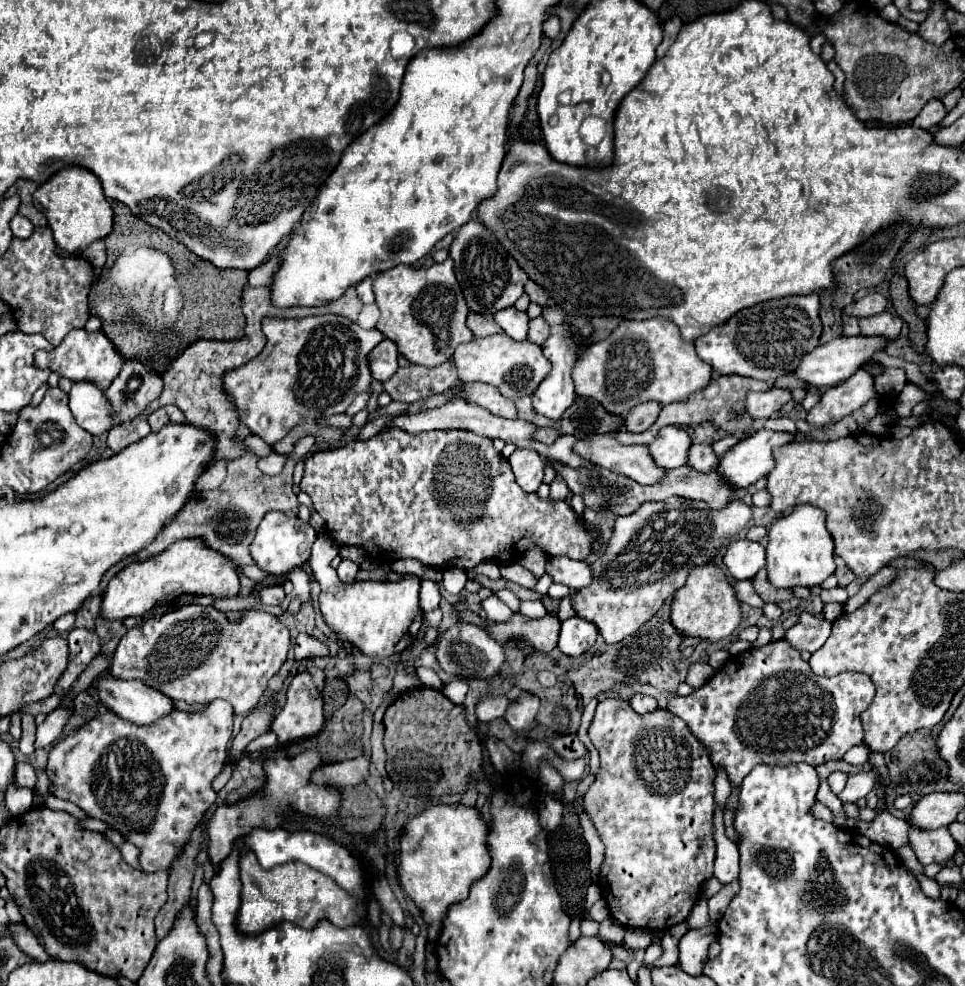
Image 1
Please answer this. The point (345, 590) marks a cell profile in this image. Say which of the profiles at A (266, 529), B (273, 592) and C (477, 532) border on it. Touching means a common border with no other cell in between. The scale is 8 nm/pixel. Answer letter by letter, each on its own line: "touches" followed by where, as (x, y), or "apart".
A: touches (311, 548)
B: apart
C: touches (332, 539)

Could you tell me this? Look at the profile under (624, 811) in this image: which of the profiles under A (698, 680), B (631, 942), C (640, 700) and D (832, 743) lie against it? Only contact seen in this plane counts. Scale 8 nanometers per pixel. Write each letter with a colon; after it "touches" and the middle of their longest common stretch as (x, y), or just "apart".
A: apart
B: touches (642, 928)
C: touches (637, 712)
D: touches (693, 736)

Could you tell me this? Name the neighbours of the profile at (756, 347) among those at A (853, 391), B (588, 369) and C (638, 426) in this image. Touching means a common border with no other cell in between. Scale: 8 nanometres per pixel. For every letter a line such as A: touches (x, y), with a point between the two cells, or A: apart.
A: apart
B: touches (701, 358)
C: apart

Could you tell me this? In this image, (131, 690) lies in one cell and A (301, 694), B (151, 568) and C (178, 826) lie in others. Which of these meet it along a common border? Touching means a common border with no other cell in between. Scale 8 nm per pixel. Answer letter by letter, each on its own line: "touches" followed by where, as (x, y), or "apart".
A: apart
B: apart
C: touches (140, 724)

